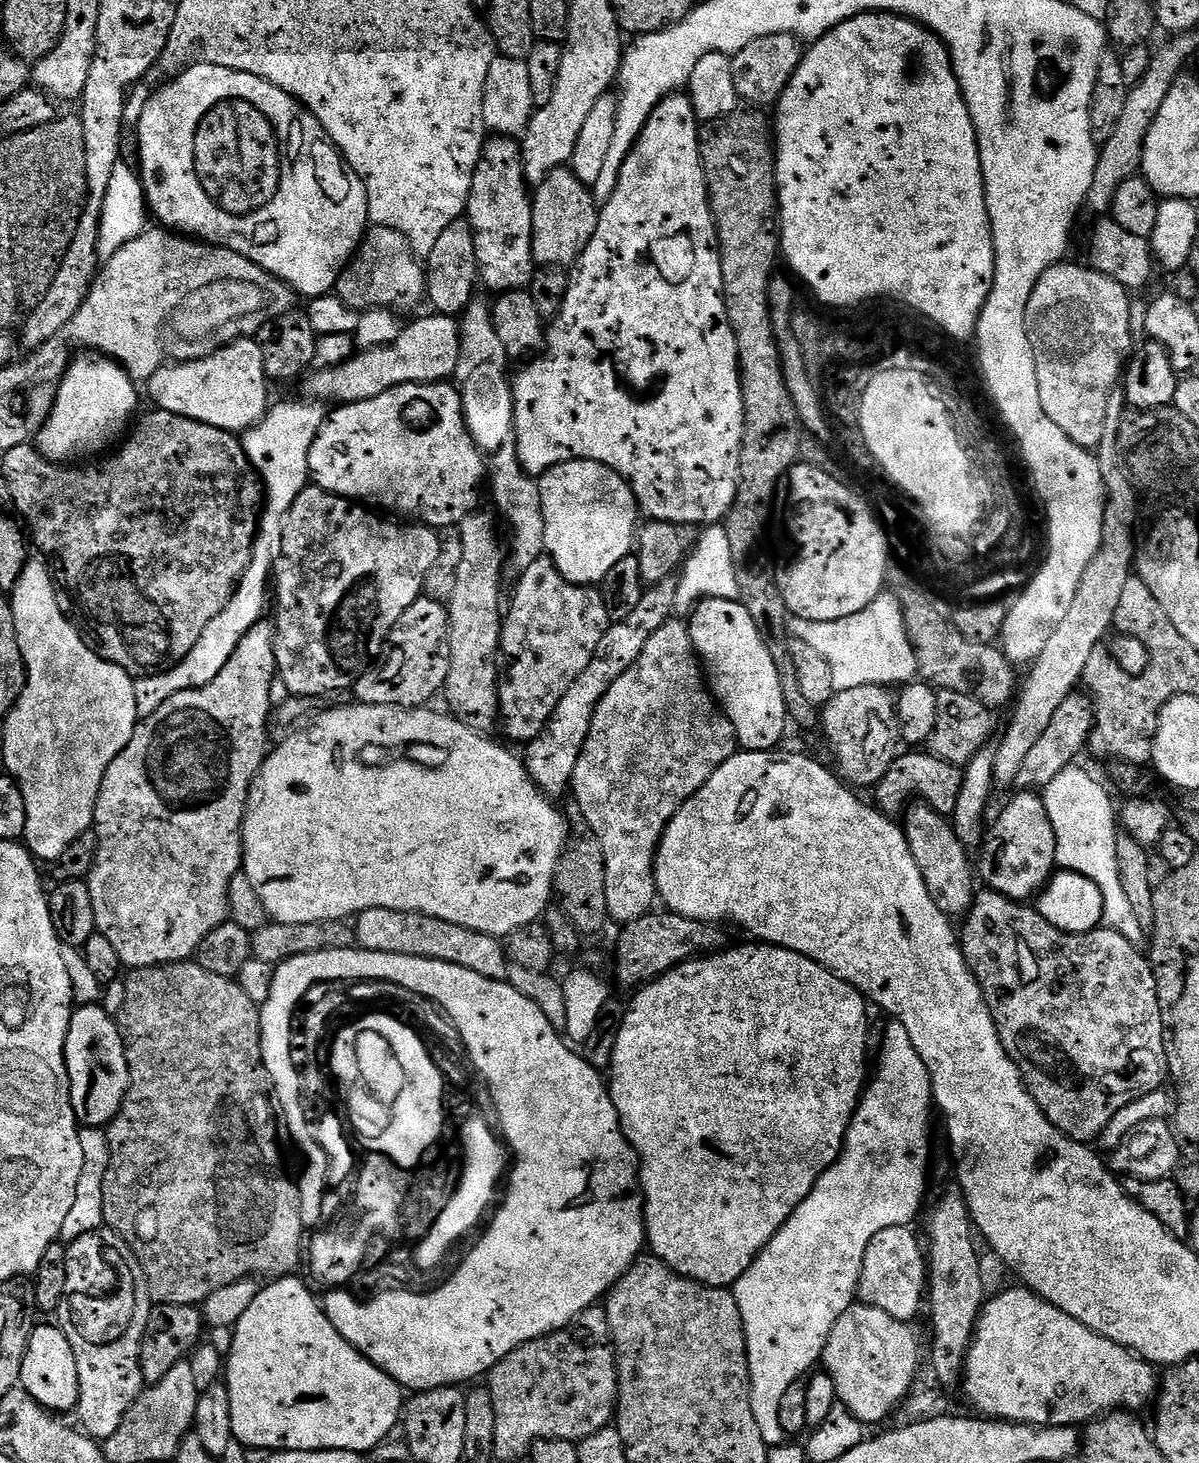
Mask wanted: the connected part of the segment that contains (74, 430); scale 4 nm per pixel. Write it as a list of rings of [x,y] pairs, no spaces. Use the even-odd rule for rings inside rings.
[[[99,354],[77,355],[68,365],[48,421],[34,437],[35,447],[40,449],[45,460],[57,462],[80,462],[111,449],[125,435],[137,415],[140,396],[136,388],[137,381],[116,361]]]

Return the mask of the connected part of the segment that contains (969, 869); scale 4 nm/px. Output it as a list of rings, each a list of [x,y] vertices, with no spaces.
[[[923,802],[913,803],[903,813],[902,827],[914,854],[914,862],[918,862],[918,870],[922,870],[926,890],[930,890],[930,898],[934,898],[934,906],[938,906],[940,912],[950,918],[963,917],[972,907],[976,893],[976,872],[973,861],[971,864],[968,858],[967,845],[957,835],[947,817],[940,816]]]

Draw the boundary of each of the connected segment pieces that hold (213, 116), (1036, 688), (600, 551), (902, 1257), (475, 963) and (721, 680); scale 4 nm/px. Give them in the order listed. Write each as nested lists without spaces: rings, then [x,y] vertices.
[[[196,62],[185,67],[179,75],[169,79],[160,87],[164,86],[165,88],[158,90],[156,88],[151,93],[145,110],[142,111],[141,120],[134,128],[134,133],[140,139],[138,171],[140,181],[144,184],[144,199],[151,215],[155,219],[157,216],[160,219],[157,221],[169,230],[187,234],[206,244],[219,244],[221,248],[229,248],[242,254],[242,258],[250,258],[250,262],[262,266],[262,270],[266,270],[282,282],[286,282],[292,287],[293,292],[301,297],[329,295],[335,289],[342,270],[355,256],[361,240],[364,239],[364,233],[370,227],[370,221],[368,219],[368,195],[362,178],[358,178],[358,174],[354,174],[354,170],[345,164],[344,155],[328,139],[326,130],[318,122],[318,118],[314,118],[314,114],[298,103],[293,96],[278,90],[278,86],[274,86],[254,74],[235,72],[233,68],[226,66]]]
[[[1118,386],[1111,392],[1110,399],[1106,402],[1105,431],[1100,447],[1095,453],[1106,497],[1100,549],[1094,554],[1094,558],[1090,558],[1090,566],[1086,566],[1086,574],[1082,574],[1082,582],[1078,582],[1078,594],[1074,594],[1074,603],[1070,606],[1066,618],[1062,618],[1062,622],[1058,622],[1058,626],[1052,630],[1042,654],[1031,665],[1032,673],[1029,674],[1028,681],[1025,684],[1023,681],[1022,691],[1014,704],[1016,713],[1013,714],[1000,744],[995,747],[994,778],[997,785],[1015,785],[1018,770],[1022,770],[1026,754],[1030,754],[1038,738],[1042,738],[1046,726],[1050,726],[1054,710],[1058,710],[1058,706],[1062,706],[1062,702],[1066,702],[1066,698],[1073,695],[1075,688],[1072,687],[1083,681],[1086,662],[1090,662],[1094,650],[1101,647],[1100,639],[1108,631],[1113,631],[1118,602],[1122,599],[1122,589],[1130,579],[1134,557],[1138,551],[1137,541],[1132,541],[1132,531],[1136,528],[1138,493],[1124,473],[1120,451],[1116,445],[1126,405],[1124,389]]]
[[[571,460],[570,462],[560,463],[552,467],[550,471],[543,473],[538,480],[540,493],[542,494],[543,508],[543,538],[545,553],[549,559],[555,562],[559,573],[567,581],[575,584],[586,584],[589,586],[601,583],[606,574],[610,572],[624,557],[628,556],[634,548],[634,539],[638,530],[637,518],[640,518],[639,504],[636,502],[636,496],[629,488],[629,484],[614,470],[610,470],[604,463],[594,462],[593,460]]]
[[[911,1227],[891,1228],[882,1230],[874,1242],[866,1250],[866,1258],[862,1262],[860,1275],[859,1299],[863,1303],[874,1306],[878,1310],[886,1310],[899,1320],[915,1321],[915,1316],[922,1312],[922,1305],[926,1300],[926,1281],[928,1266],[926,1252],[916,1241]]]
[[[375,908],[359,913],[355,929],[357,945],[368,952],[430,958],[462,966],[462,970],[474,970],[474,974],[482,974],[482,978],[508,979],[510,961],[505,945],[497,937],[473,928],[454,926],[454,922],[442,922],[442,918],[430,918],[417,912]]]
[[[705,599],[696,605],[693,609],[688,629],[692,635],[692,641],[696,647],[696,654],[700,657],[703,667],[706,669],[706,679],[710,685],[710,691],[716,697],[719,705],[723,708],[724,713],[730,718],[730,722],[734,726],[734,734],[736,735],[737,745],[741,749],[750,752],[770,752],[777,747],[776,744],[784,736],[784,720],[786,724],[786,717],[788,716],[788,708],[784,705],[782,698],[782,682],[778,678],[778,666],[774,666],[774,658],[770,658],[770,650],[766,646],[764,636],[758,634],[758,626],[754,626],[754,618],[750,618],[750,610],[746,610],[746,606],[740,604],[737,600],[722,600],[722,599]]]

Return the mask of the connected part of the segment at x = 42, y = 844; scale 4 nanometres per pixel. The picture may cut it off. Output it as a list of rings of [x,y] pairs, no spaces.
[[[29,559],[18,578],[18,582],[12,588],[10,599],[14,610],[14,630],[18,630],[18,646],[22,650],[22,658],[28,671],[28,681],[24,683],[24,689],[18,698],[18,702],[2,720],[2,724],[4,724],[4,764],[8,767],[5,768],[7,775],[12,776],[18,782],[18,786],[22,790],[22,798],[26,798],[26,830],[24,831],[23,843],[37,861],[52,860],[52,862],[59,862],[66,846],[70,846],[70,842],[74,842],[79,836],[85,835],[93,827],[92,819],[98,802],[98,790],[102,790],[102,778],[106,778],[106,770],[110,766],[110,762],[114,762],[114,758],[118,758],[118,754],[122,754],[126,742],[130,742],[130,738],[134,734],[138,723],[136,685],[129,672],[122,670],[117,664],[110,663],[101,653],[95,652],[88,641],[81,636],[80,631],[73,626],[71,619],[64,615],[64,611],[58,606],[56,585],[52,579],[52,574],[48,571],[47,563],[43,559]]]

